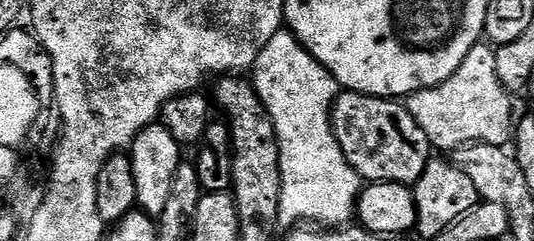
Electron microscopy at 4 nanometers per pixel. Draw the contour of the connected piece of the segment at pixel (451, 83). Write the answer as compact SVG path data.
M486 44L474 45L464 63L460 63L444 83L421 89L405 98L406 110L416 123L420 123L420 131L428 135L435 150L453 151L475 143L503 147L511 144L512 130L516 125L514 109L510 106L512 97L500 83L500 75L496 75L495 46Z

